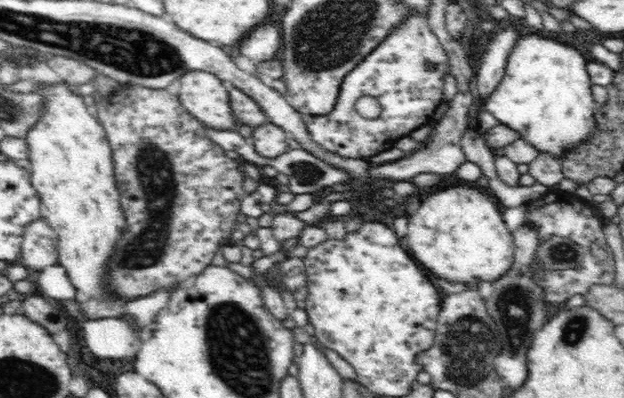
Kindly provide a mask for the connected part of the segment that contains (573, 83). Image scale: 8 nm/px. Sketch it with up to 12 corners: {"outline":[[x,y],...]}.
{"outline":[[521,37],[485,110],[540,156],[591,143],[586,58]]}

